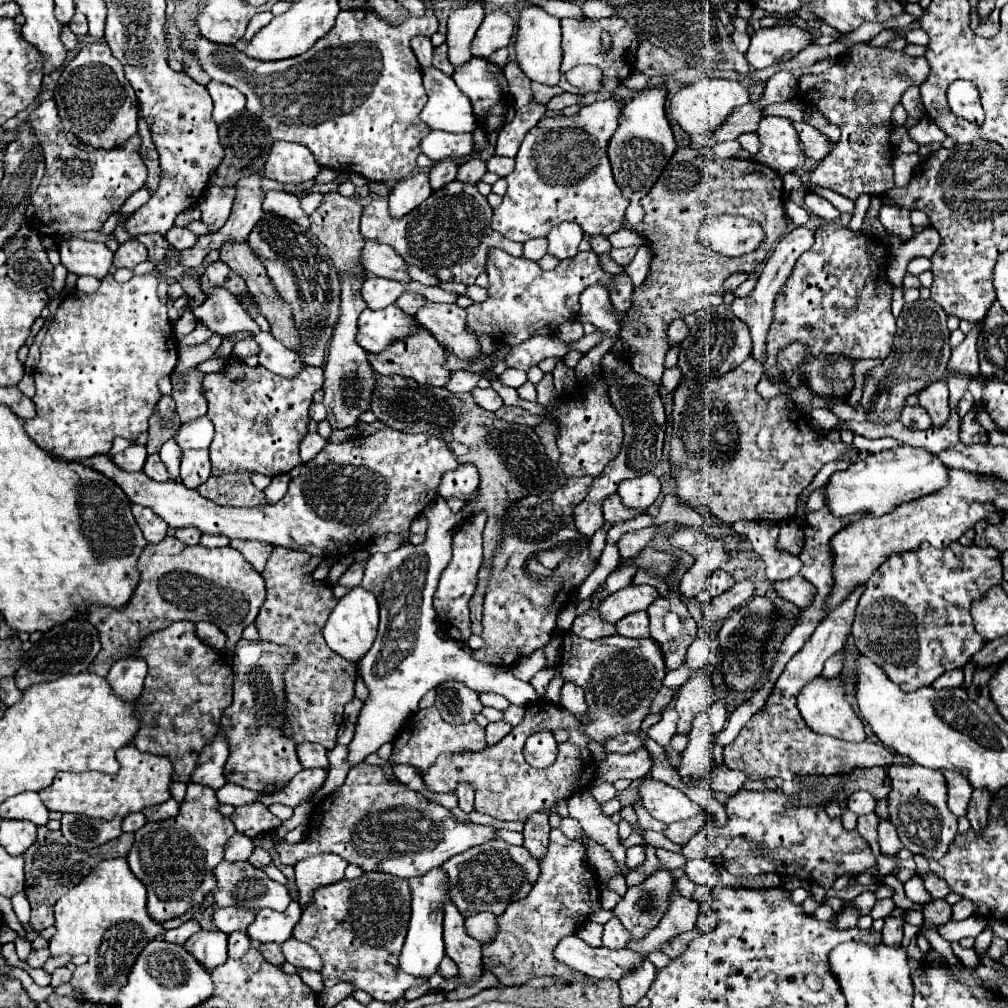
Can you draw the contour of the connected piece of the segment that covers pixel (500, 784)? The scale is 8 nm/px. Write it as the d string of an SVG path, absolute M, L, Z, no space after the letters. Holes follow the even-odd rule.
M545 699L527 705L523 721L511 729L503 741L493 747L485 747L481 751L465 751L465 753L445 753L437 757L431 769L425 773L425 787L437 793L455 793L459 783L469 783L475 791L475 811L491 815L499 821L525 821L535 811L551 811L559 799L569 799L579 787L587 785L595 777L595 761L587 747L589 737L581 733L579 719L569 715L563 707L549 703ZM567 729L569 741L559 745L559 755L555 765L547 769L533 769L523 759L525 739L535 731L555 731Z

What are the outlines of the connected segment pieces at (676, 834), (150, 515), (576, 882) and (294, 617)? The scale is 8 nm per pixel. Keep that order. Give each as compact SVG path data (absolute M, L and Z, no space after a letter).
M701 809L699 817L693 817L689 821L677 821L677 823L671 823L665 831L665 837L669 837L671 841L679 841L679 845L683 845L685 841L689 841L689 837L701 829L701 825L705 825L707 821L713 821L713 815L707 813L707 809Z
M133 505L131 511L133 511L133 517L135 517L137 525L143 531L143 537L149 543L159 543L167 537L167 523L161 517L157 517L151 509L141 507L141 505Z
M551 829L547 853L541 857L541 875L537 883L525 901L515 901L503 915L497 917L497 937L483 945L483 965L499 979L501 985L517 987L525 985L533 977L553 977L561 985L587 979L583 973L561 965L553 957L553 949L561 937L575 935L587 921L577 917L589 917L601 909L599 883L595 881L587 863L583 863L583 857L583 845L567 839L559 829Z
M275 547L263 571L267 599L255 619L255 627L261 641L293 647L297 653L295 663L285 673L285 735L295 743L319 743L329 751L335 747L335 737L343 723L343 707L355 697L353 685L357 679L357 663L351 663L331 651L323 639L325 621L339 599L333 595L331 587L325 581L315 581L311 577L319 563L321 557L313 557L309 553L293 551L287 547Z

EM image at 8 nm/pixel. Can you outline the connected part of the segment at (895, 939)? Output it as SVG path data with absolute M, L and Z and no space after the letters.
M885 917L885 925L881 929L883 943L889 947L899 947L903 939L903 919L901 917Z

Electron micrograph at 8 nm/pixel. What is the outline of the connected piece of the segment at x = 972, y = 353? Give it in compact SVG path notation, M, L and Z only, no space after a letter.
M981 323L973 325L973 331L965 337L965 341L953 349L949 359L947 373L965 373L971 381L979 375L979 359L977 359L977 337L979 337Z

